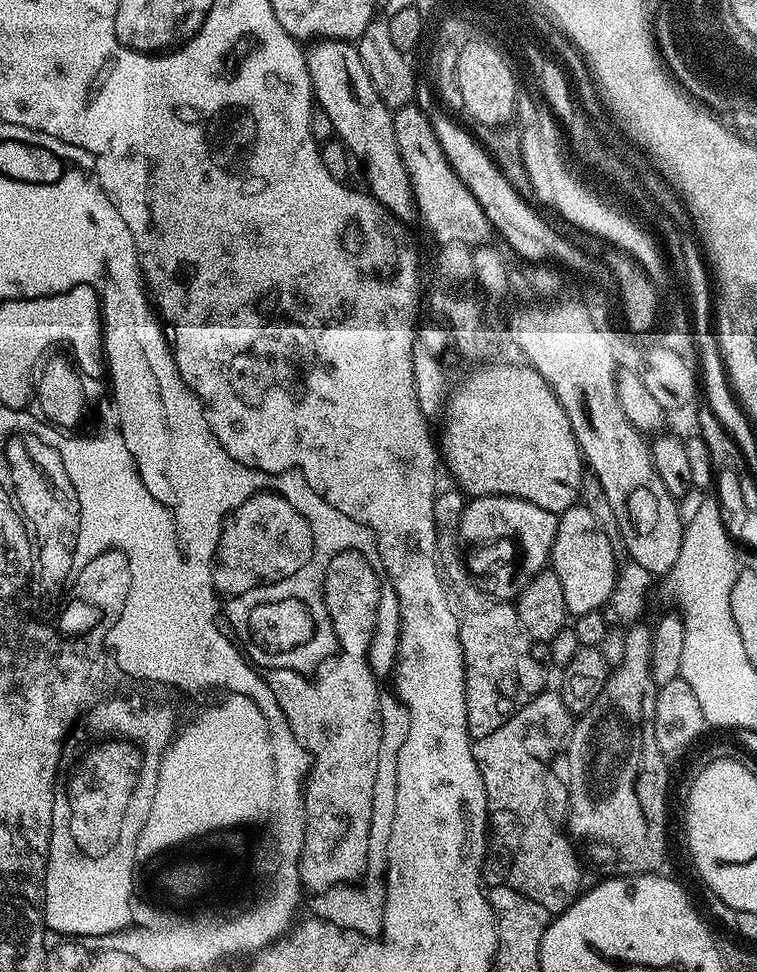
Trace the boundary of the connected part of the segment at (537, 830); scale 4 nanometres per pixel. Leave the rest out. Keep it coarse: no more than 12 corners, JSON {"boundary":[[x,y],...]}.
{"boundary":[[559,691],[472,742],[492,884],[566,911],[573,843],[546,807]]}

